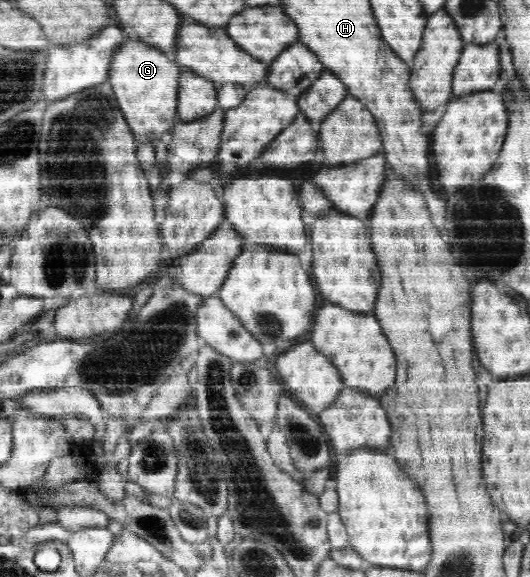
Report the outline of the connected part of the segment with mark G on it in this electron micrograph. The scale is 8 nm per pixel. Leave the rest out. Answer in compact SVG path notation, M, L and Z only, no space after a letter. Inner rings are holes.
M125 41L111 59L109 81L119 109L123 111L137 144L149 144L170 132L177 122L179 76L182 74L172 56L141 41Z

